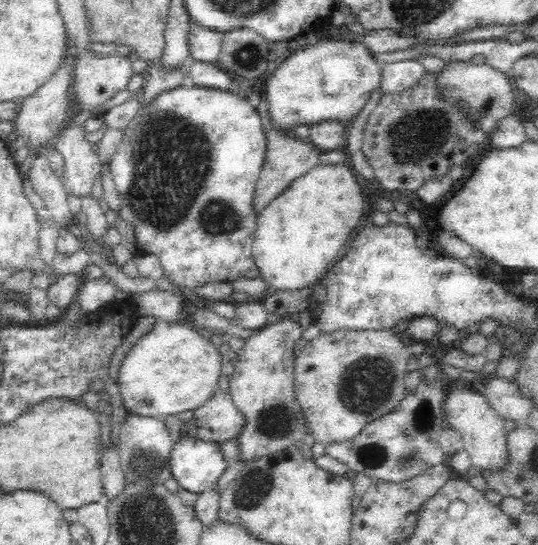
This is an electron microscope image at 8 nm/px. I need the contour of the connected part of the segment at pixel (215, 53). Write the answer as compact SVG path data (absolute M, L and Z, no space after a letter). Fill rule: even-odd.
M192 23L191 28L189 28L188 37L190 62L217 63L221 52L222 36L222 32Z

